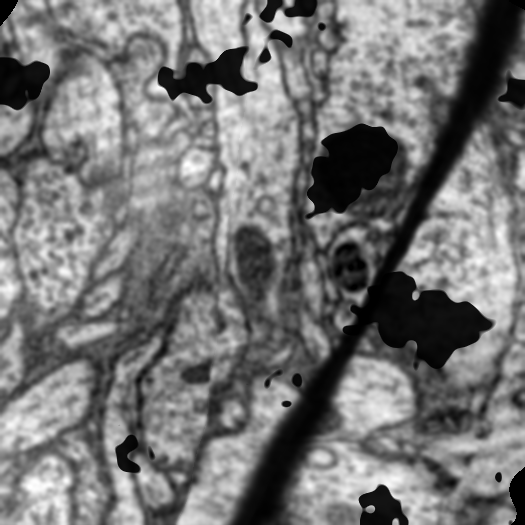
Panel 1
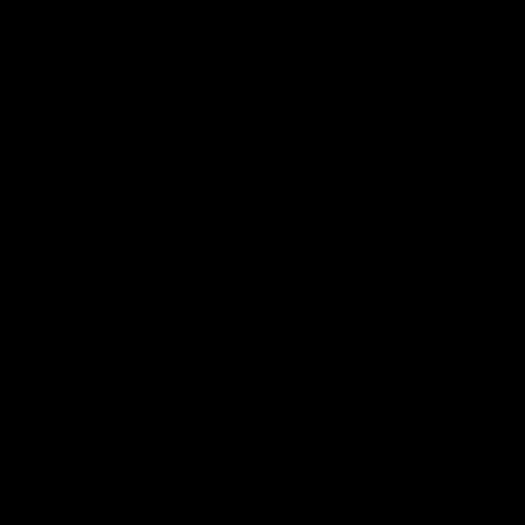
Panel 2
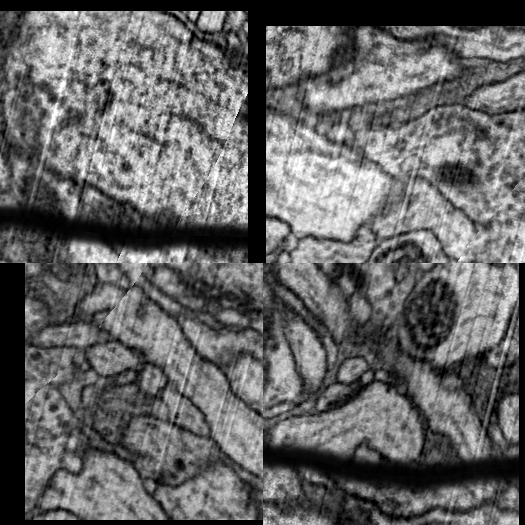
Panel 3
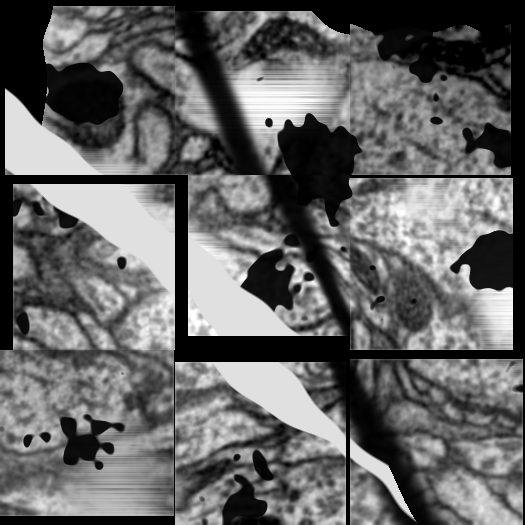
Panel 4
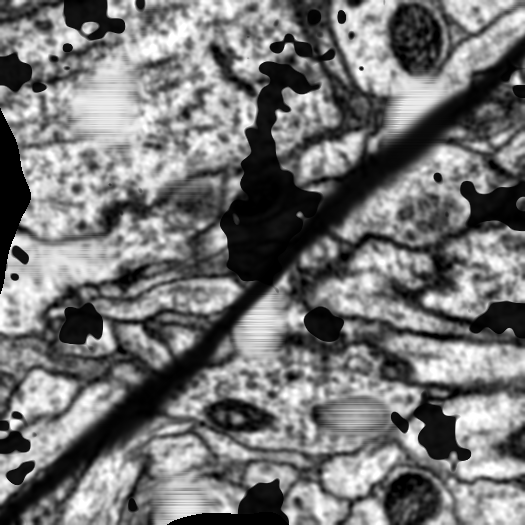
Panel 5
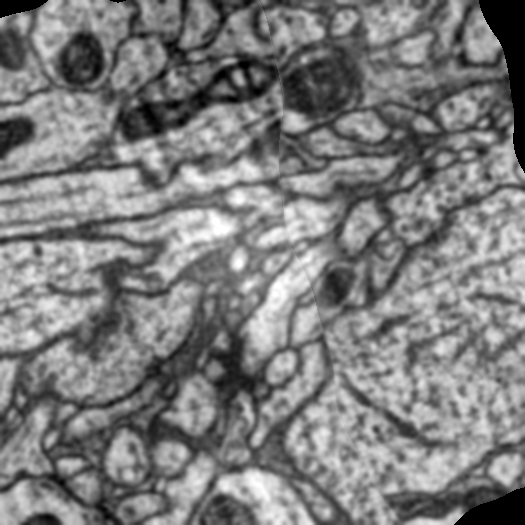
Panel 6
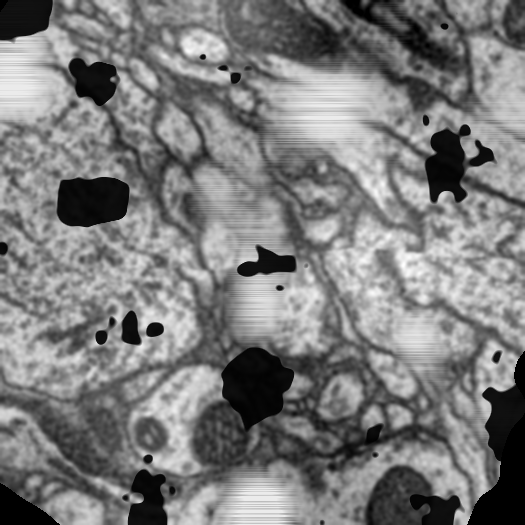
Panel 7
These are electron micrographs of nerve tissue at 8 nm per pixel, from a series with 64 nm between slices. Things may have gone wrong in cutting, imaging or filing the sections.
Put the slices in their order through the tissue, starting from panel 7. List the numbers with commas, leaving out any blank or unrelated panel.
7, 6, 5, 4, 3, 1

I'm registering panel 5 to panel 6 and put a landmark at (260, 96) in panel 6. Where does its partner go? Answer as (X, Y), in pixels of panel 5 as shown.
(225, 396)

